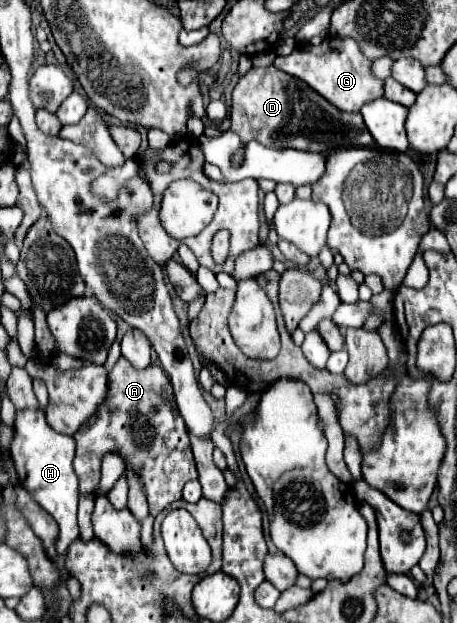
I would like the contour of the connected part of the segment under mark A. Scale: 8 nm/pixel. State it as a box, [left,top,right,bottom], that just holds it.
[73,357,197,517]

